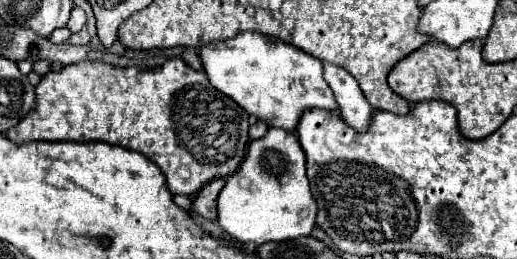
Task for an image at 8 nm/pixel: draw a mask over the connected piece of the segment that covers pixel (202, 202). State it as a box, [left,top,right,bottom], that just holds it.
[192,178,226,220]

